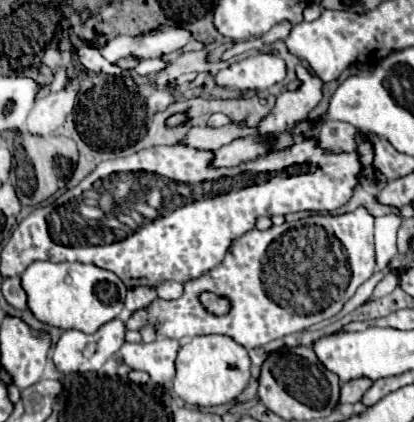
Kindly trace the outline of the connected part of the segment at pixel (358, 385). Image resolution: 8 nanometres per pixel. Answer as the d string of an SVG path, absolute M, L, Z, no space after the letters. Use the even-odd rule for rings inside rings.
M365 376L361 380L349 380L349 382L341 384L341 404L359 402L361 396L371 388L371 384L373 384L373 380L365 380Z

